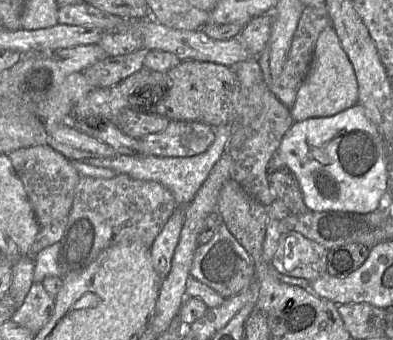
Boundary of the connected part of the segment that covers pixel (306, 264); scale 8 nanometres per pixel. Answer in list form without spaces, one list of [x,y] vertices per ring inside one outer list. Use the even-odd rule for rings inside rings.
[[[298,232],[281,234],[271,268],[276,274],[313,281],[327,273],[328,250]]]

